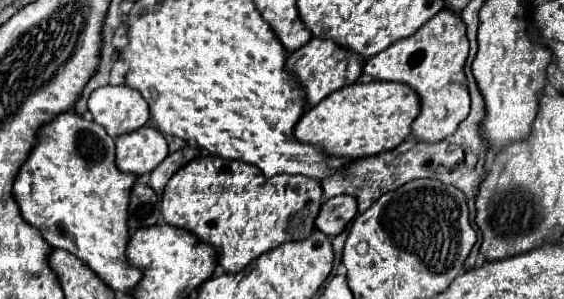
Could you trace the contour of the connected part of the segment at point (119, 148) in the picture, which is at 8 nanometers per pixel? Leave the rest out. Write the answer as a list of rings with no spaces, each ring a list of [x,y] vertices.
[[[142,126],[116,138],[116,166],[136,176],[152,172],[168,156],[168,144],[160,130]]]

